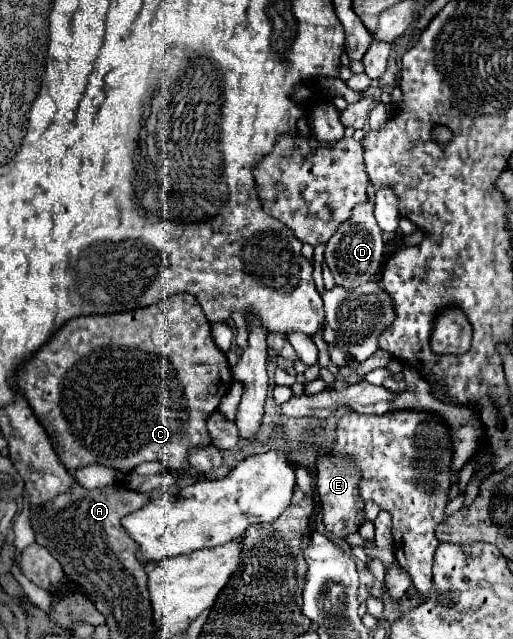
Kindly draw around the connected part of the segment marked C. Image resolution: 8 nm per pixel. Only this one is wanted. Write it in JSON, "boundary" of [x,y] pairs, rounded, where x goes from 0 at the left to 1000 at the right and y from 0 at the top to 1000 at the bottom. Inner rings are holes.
{"boundary":[[[337,460],[318,466],[314,473],[283,482],[263,482],[259,488],[232,488],[232,491],[181,491],[181,495],[150,495],[131,501],[53,567],[45,567],[33,576],[33,604],[53,623],[57,635],[64,638],[76,664],[88,670],[103,704],[111,707],[115,723],[138,739],[146,732],[170,729],[170,726],[197,726],[212,729],[236,739],[255,739],[263,729],[287,720],[310,720],[318,729],[333,736],[361,736],[368,732],[365,723],[365,701],[392,701],[392,695],[407,695],[411,685],[404,679],[404,651],[423,642],[423,632],[431,623],[442,617],[450,607],[450,582],[446,582],[446,567],[439,554],[423,545],[423,538],[411,529],[411,510],[392,488],[392,479],[384,469],[368,460]]]}

